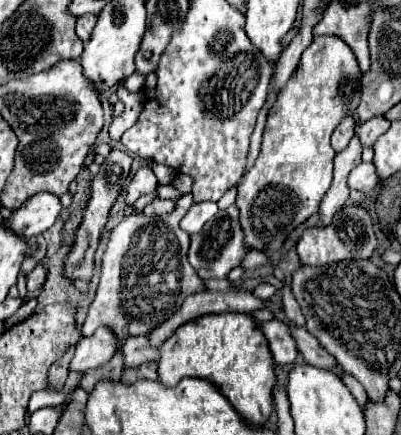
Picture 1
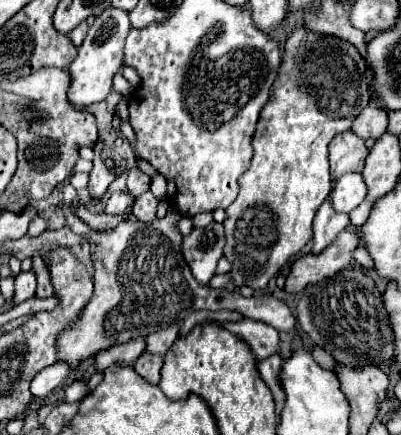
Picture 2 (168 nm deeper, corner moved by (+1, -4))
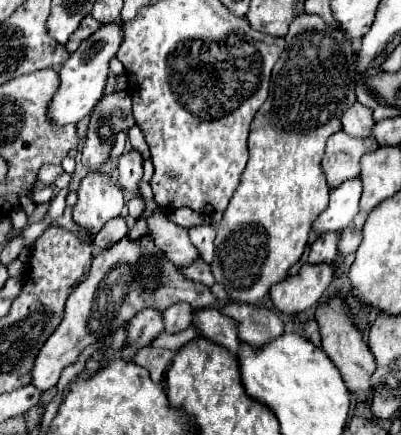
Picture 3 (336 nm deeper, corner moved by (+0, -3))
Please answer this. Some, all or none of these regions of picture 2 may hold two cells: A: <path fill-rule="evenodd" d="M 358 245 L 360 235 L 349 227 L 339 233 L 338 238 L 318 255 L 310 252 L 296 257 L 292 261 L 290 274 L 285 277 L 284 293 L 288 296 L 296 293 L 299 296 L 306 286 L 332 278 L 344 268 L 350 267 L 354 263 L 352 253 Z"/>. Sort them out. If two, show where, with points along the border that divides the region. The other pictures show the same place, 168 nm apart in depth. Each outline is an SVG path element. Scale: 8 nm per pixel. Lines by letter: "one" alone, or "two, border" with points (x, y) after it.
A: one

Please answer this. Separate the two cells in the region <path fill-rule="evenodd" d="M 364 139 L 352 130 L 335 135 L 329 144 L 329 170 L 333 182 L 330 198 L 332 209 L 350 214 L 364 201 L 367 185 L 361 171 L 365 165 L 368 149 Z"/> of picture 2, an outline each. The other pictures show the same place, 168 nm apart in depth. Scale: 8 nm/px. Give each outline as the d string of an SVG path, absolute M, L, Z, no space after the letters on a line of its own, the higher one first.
M352 130L340 132L330 141L329 170L332 182L348 173L361 173L369 153L364 141Z
M348 173L333 182L330 205L338 213L350 214L364 201L366 192L367 185L361 173Z

